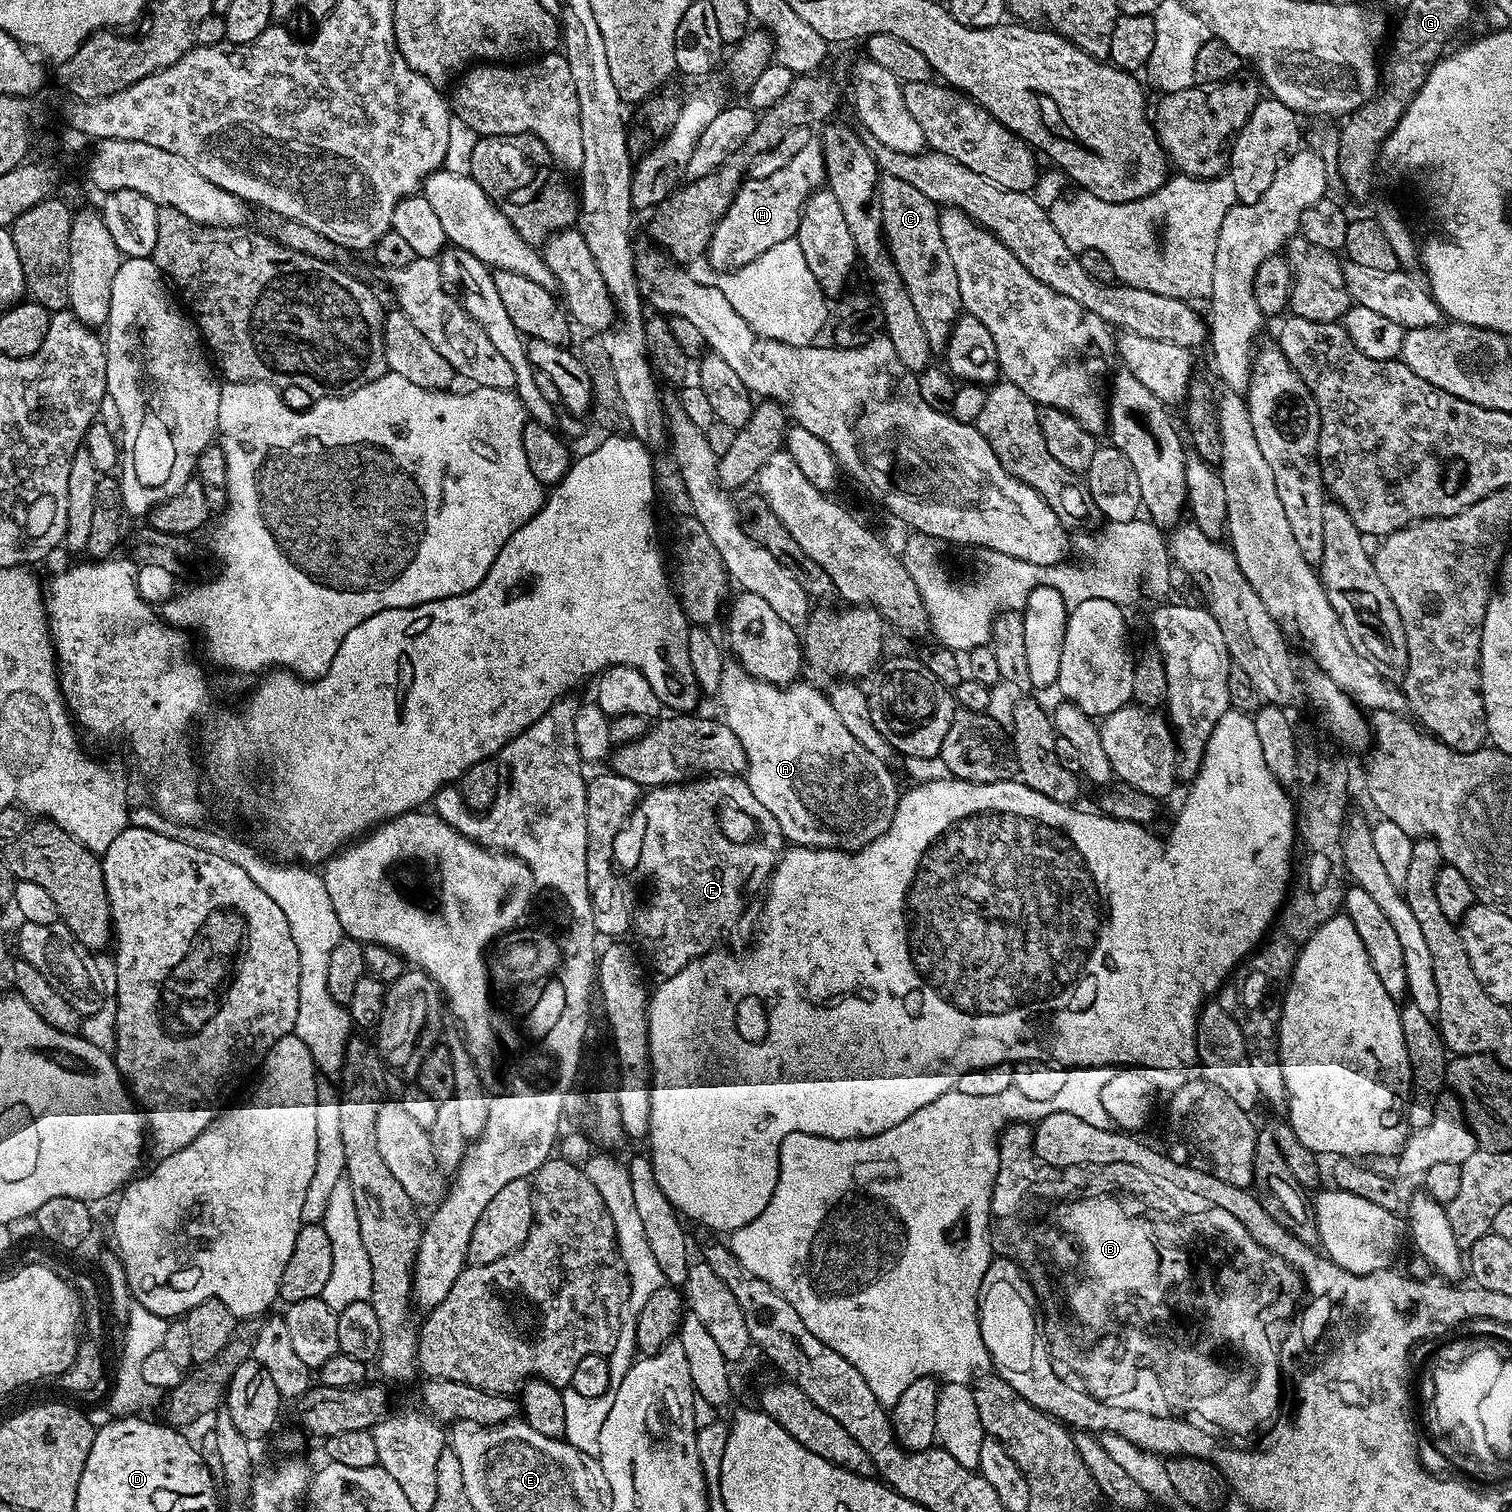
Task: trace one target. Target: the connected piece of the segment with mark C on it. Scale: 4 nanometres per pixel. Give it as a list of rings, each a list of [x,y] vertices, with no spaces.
[[[885,175],[880,177],[880,201],[888,253],[902,276],[910,302],[914,302],[914,310],[918,310],[918,318],[922,318],[922,330],[930,338],[933,353],[943,353],[952,324],[962,315],[962,305],[954,261],[946,251],[946,242],[942,242],[938,205],[926,198],[922,190],[914,190],[910,182]]]

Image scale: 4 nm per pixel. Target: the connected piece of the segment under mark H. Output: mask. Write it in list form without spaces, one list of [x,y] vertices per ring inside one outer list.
[[[816,138],[794,155],[782,170],[761,180],[745,179],[734,202],[730,202],[730,210],[726,210],[726,214],[712,231],[706,249],[706,260],[720,268],[716,270],[721,273],[732,272],[766,254],[770,246],[778,246],[778,242],[793,239],[805,202],[809,196],[821,191],[824,183],[824,155],[820,141]]]

